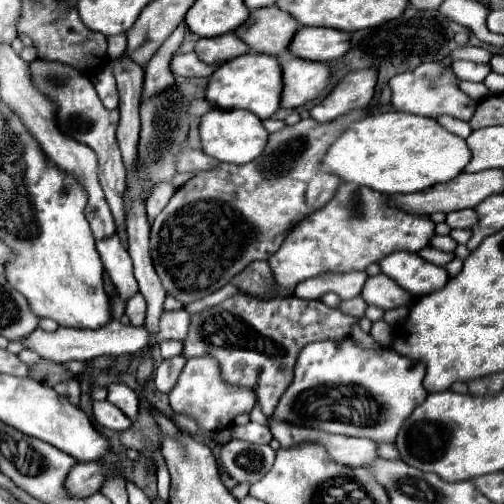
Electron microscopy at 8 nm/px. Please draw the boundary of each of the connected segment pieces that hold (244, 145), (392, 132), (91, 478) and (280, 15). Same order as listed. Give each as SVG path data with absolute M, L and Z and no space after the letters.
M212 108L200 118L198 132L202 140L202 150L208 156L216 158L218 162L232 162L232 164L246 164L248 160L258 158L264 152L268 140L268 132L264 130L262 120L248 110Z
M384 112L384 114L370 114L362 120L356 120L350 124L328 148L324 154L320 168L324 172L330 172L338 176L342 182L354 182L358 186L366 186L370 190L376 190L380 194L410 194L424 188L430 188L434 184L452 180L466 168L466 160L470 160L470 152L466 152L466 142L452 132L448 132L444 126L440 126L434 118L414 116L406 112Z
M78 462L70 470L64 486L70 496L86 498L86 496L96 494L102 486L102 480L106 480L106 476L110 476L110 474L116 474L116 468L96 464L96 462L84 462L84 464Z
M278 6L258 8L250 14L250 20L242 24L234 34L242 38L254 52L282 56L298 32L300 24Z

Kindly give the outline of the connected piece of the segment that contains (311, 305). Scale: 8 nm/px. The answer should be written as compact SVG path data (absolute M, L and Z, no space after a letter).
M234 294L232 298L226 298L218 306L210 310L202 310L194 316L190 316L190 328L188 336L184 340L184 356L194 358L194 356L212 356L220 364L220 376L226 384L230 386L240 386L240 388L250 388L256 394L256 402L260 404L264 416L272 416L274 404L278 404L278 396L290 386L292 374L294 374L294 362L300 354L300 350L310 344L310 342L320 342L320 340L344 340L350 336L352 324L356 324L358 318L342 314L336 308L330 308L322 304L320 300L303 300L298 296L288 296L288 298L274 298L274 300L256 300L248 294Z

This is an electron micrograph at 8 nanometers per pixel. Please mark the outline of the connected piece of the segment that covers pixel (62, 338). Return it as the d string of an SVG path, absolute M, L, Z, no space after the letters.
M110 314L110 320L106 326L98 328L98 330L74 330L74 328L58 328L56 332L44 332L42 328L36 328L32 334L28 334L26 338L22 338L20 342L24 344L26 350L36 352L42 360L52 360L58 364L66 364L70 360L92 360L96 356L102 354L110 354L110 356L120 356L120 354L134 354L140 352L146 342L150 342L152 336L146 332L144 326L136 328L132 324L122 324L118 318L114 318L114 314Z

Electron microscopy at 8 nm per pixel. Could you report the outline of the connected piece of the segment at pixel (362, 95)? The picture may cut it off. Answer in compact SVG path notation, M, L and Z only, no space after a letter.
M358 70L346 74L338 86L310 110L310 116L316 122L330 122L338 116L348 114L356 108L366 108L374 96L376 72L374 70Z

